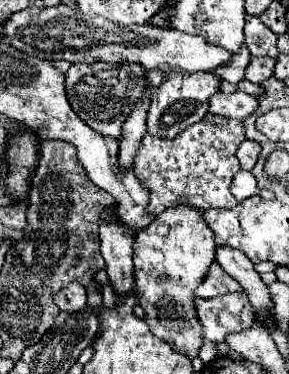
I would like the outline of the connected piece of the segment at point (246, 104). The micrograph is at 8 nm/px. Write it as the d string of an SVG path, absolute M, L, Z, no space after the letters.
M235 91L231 95L215 93L209 99L209 111L211 113L231 117L231 119L245 119L255 109L257 109L257 99L247 95L247 93L243 93L243 91Z

